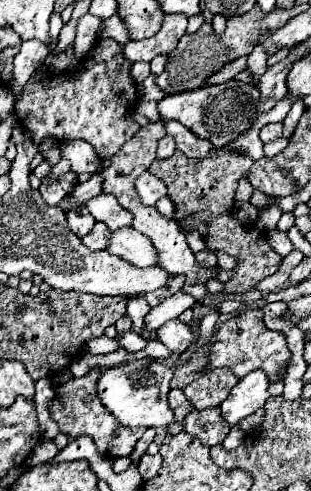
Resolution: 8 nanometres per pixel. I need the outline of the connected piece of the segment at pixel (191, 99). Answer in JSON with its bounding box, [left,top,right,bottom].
[159,79,259,147]

